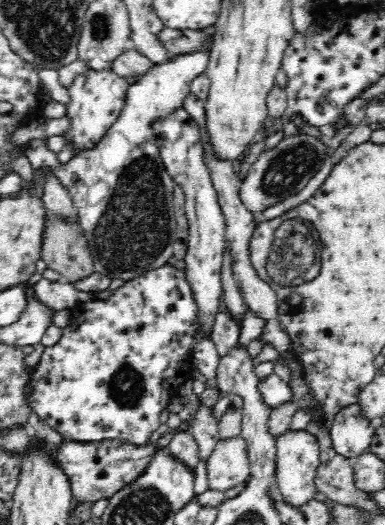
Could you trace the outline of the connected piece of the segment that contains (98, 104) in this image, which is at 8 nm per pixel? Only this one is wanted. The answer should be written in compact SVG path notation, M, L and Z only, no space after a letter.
M89 68L85 72L79 72L68 87L72 102L67 107L67 115L73 126L68 132L70 136L65 134L67 141L75 142L75 146L78 146L77 149L92 147L101 141L123 108L128 86L129 82L125 77L114 74L113 70Z

